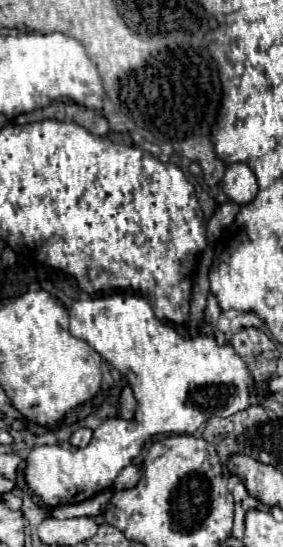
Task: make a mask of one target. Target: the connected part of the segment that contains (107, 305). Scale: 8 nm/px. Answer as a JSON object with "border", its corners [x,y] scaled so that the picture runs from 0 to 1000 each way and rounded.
{"border":[[[399,536],[325,545],[293,539],[244,561],[244,587],[258,616],[300,620],[449,689],[484,726],[484,751],[470,766],[371,768],[329,788],[329,803],[300,821],[251,824],[208,814],[152,814],[102,828],[88,879],[173,927],[279,920],[343,898],[385,894],[420,861],[466,846],[541,795],[689,792],[703,777],[760,759],[809,762],[936,729],[936,718],[894,722],[880,715],[901,707],[901,697],[816,631],[774,631],[739,612],[654,620],[618,598],[569,590],[541,576],[505,541]]]}

